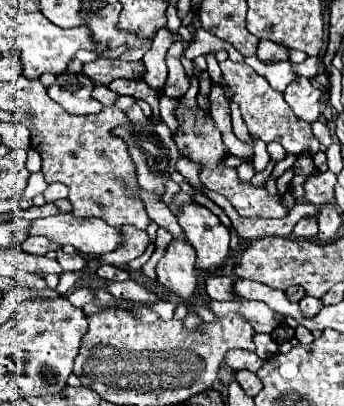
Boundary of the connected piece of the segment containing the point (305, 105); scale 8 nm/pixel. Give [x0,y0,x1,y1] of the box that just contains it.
[285,78,321,122]

